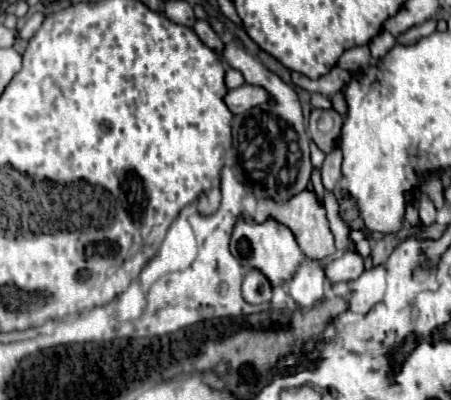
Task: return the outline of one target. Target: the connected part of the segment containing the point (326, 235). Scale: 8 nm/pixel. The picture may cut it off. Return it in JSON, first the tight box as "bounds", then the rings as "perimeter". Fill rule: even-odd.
{"bounds":[254,190,334,258],"perimeter":[[[302,190],[302,194],[294,194],[294,198],[290,198],[290,202],[270,202],[270,198],[260,198],[256,204],[256,212],[254,212],[254,220],[256,222],[264,222],[268,216],[272,216],[274,220],[286,224],[292,234],[296,236],[298,246],[302,248],[302,252],[308,258],[326,258],[334,252],[334,236],[326,218],[326,208],[322,206],[322,202],[318,200],[314,190]]]}

